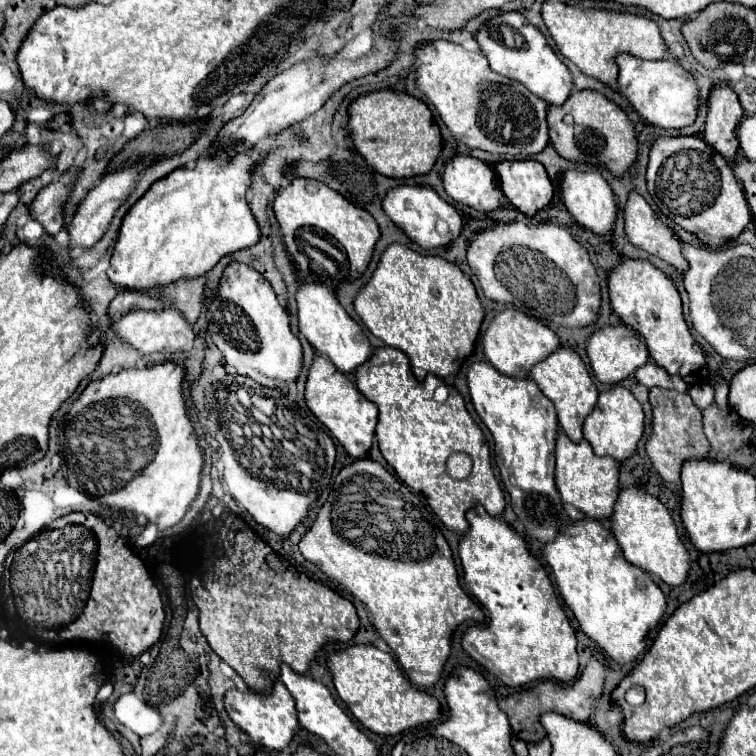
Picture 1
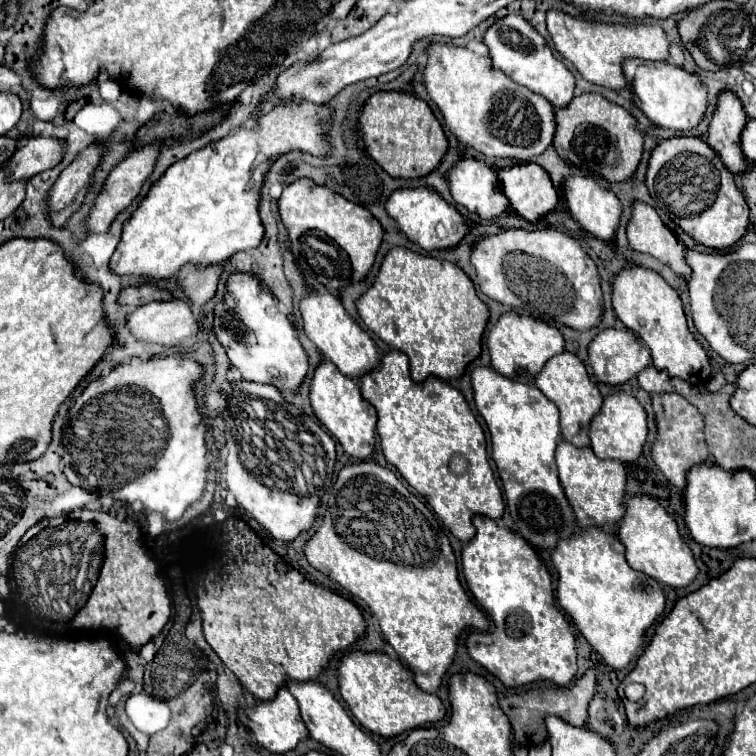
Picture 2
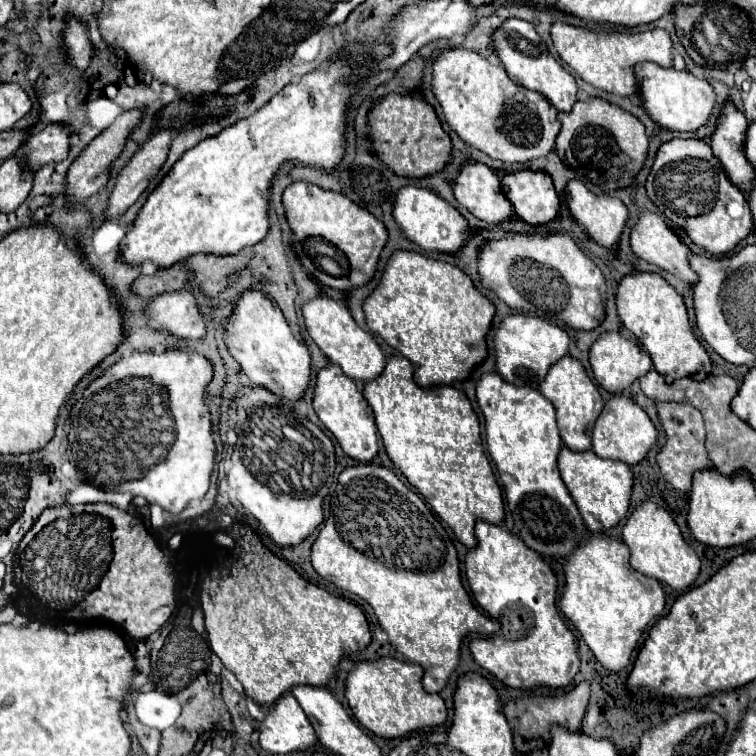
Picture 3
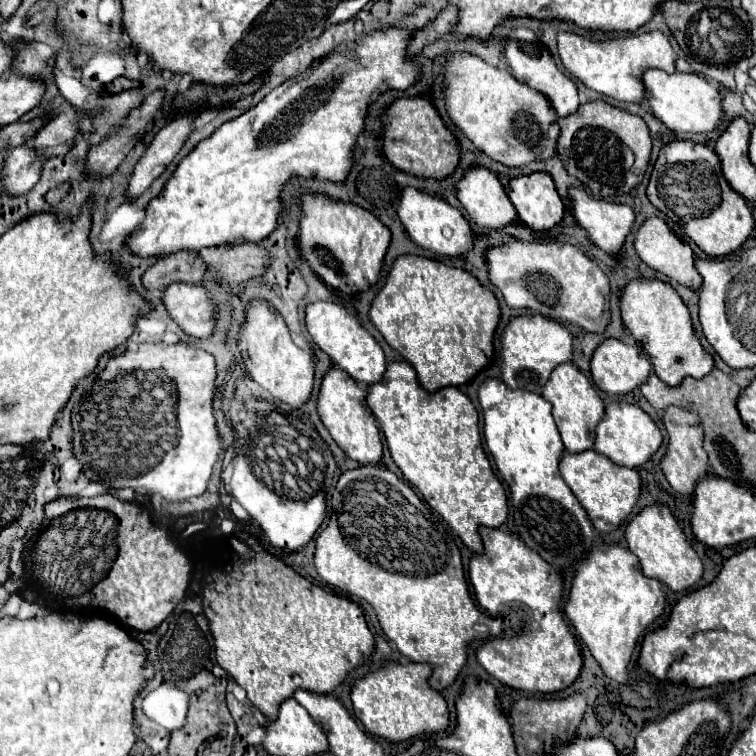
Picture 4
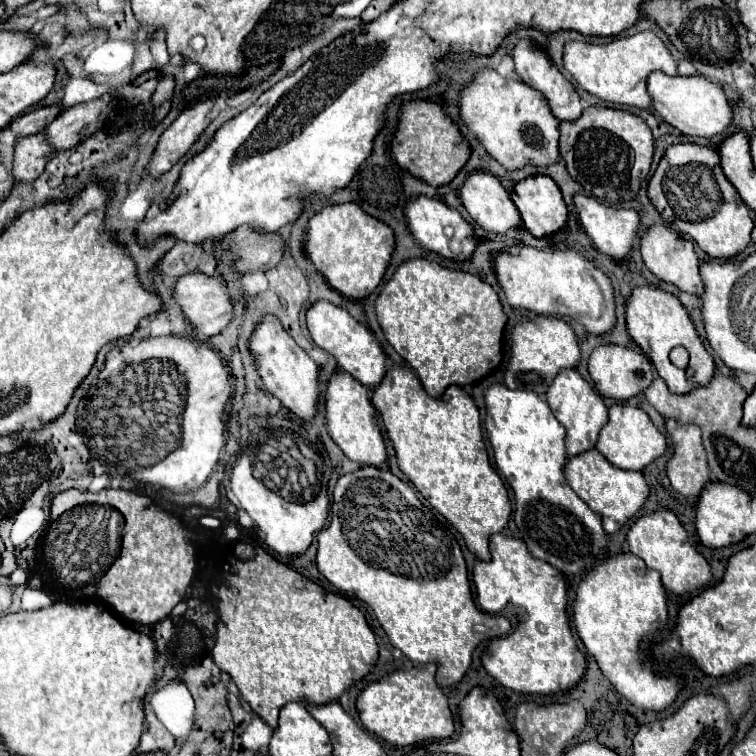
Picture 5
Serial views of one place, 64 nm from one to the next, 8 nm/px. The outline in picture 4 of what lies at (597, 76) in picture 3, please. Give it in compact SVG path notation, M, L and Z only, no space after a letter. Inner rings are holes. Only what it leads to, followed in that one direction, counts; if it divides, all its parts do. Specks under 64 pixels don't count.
M660 30L624 36L624 38L608 38L608 40L592 40L574 32L558 32L556 42L558 42L560 60L572 76L582 80L588 88L622 102L644 100L642 72L646 68L660 68L664 72L674 72L676 58L668 36Z

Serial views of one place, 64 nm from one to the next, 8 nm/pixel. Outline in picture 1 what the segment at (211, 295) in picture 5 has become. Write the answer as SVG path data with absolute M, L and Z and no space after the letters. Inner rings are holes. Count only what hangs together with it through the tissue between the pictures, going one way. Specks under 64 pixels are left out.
M162 308L160 312L142 312L142 310L128 312L126 316L122 316L120 320L116 320L112 324L112 332L122 344L128 344L130 348L138 350L140 354L190 352L192 344L194 344L192 328L184 320L184 316L180 316L180 312L176 312L174 308Z

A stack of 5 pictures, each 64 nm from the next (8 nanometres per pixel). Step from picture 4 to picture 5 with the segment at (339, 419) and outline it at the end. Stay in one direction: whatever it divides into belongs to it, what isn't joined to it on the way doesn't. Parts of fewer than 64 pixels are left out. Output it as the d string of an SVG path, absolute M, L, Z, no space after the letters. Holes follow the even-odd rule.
M334 372L326 388L326 428L342 452L362 466L382 466L386 460L386 446L376 422L376 410L370 404L370 390L354 380L348 372Z

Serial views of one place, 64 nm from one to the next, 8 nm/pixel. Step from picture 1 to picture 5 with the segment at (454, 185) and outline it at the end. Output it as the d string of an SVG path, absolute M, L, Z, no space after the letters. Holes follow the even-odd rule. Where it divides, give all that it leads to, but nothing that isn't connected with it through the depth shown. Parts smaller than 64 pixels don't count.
M490 172L470 174L460 188L460 200L472 220L486 232L506 234L522 222L508 190Z

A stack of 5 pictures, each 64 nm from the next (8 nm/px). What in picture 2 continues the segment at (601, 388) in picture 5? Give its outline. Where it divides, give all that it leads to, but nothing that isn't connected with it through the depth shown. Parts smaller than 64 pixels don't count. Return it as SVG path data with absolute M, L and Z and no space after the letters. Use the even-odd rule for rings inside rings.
M606 328L602 330L588 346L590 354L590 366L594 370L594 376L604 384L624 384L632 376L636 376L640 370L644 370L652 360L650 352L644 350L644 344L638 340L638 336L628 328Z

